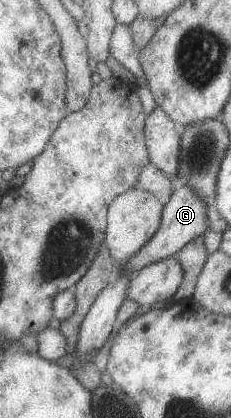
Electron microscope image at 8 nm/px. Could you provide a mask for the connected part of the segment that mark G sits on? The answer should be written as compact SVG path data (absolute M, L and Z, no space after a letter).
M188 186L175 190L170 196L169 202L163 208L161 223L154 236L142 245L130 258L121 264L121 272L130 275L130 278L137 272L140 272L145 266L150 263L164 260L166 257L171 257L186 246L195 236L204 235L207 227L209 227L208 216L206 215L206 202L199 196L194 194L194 191Z

